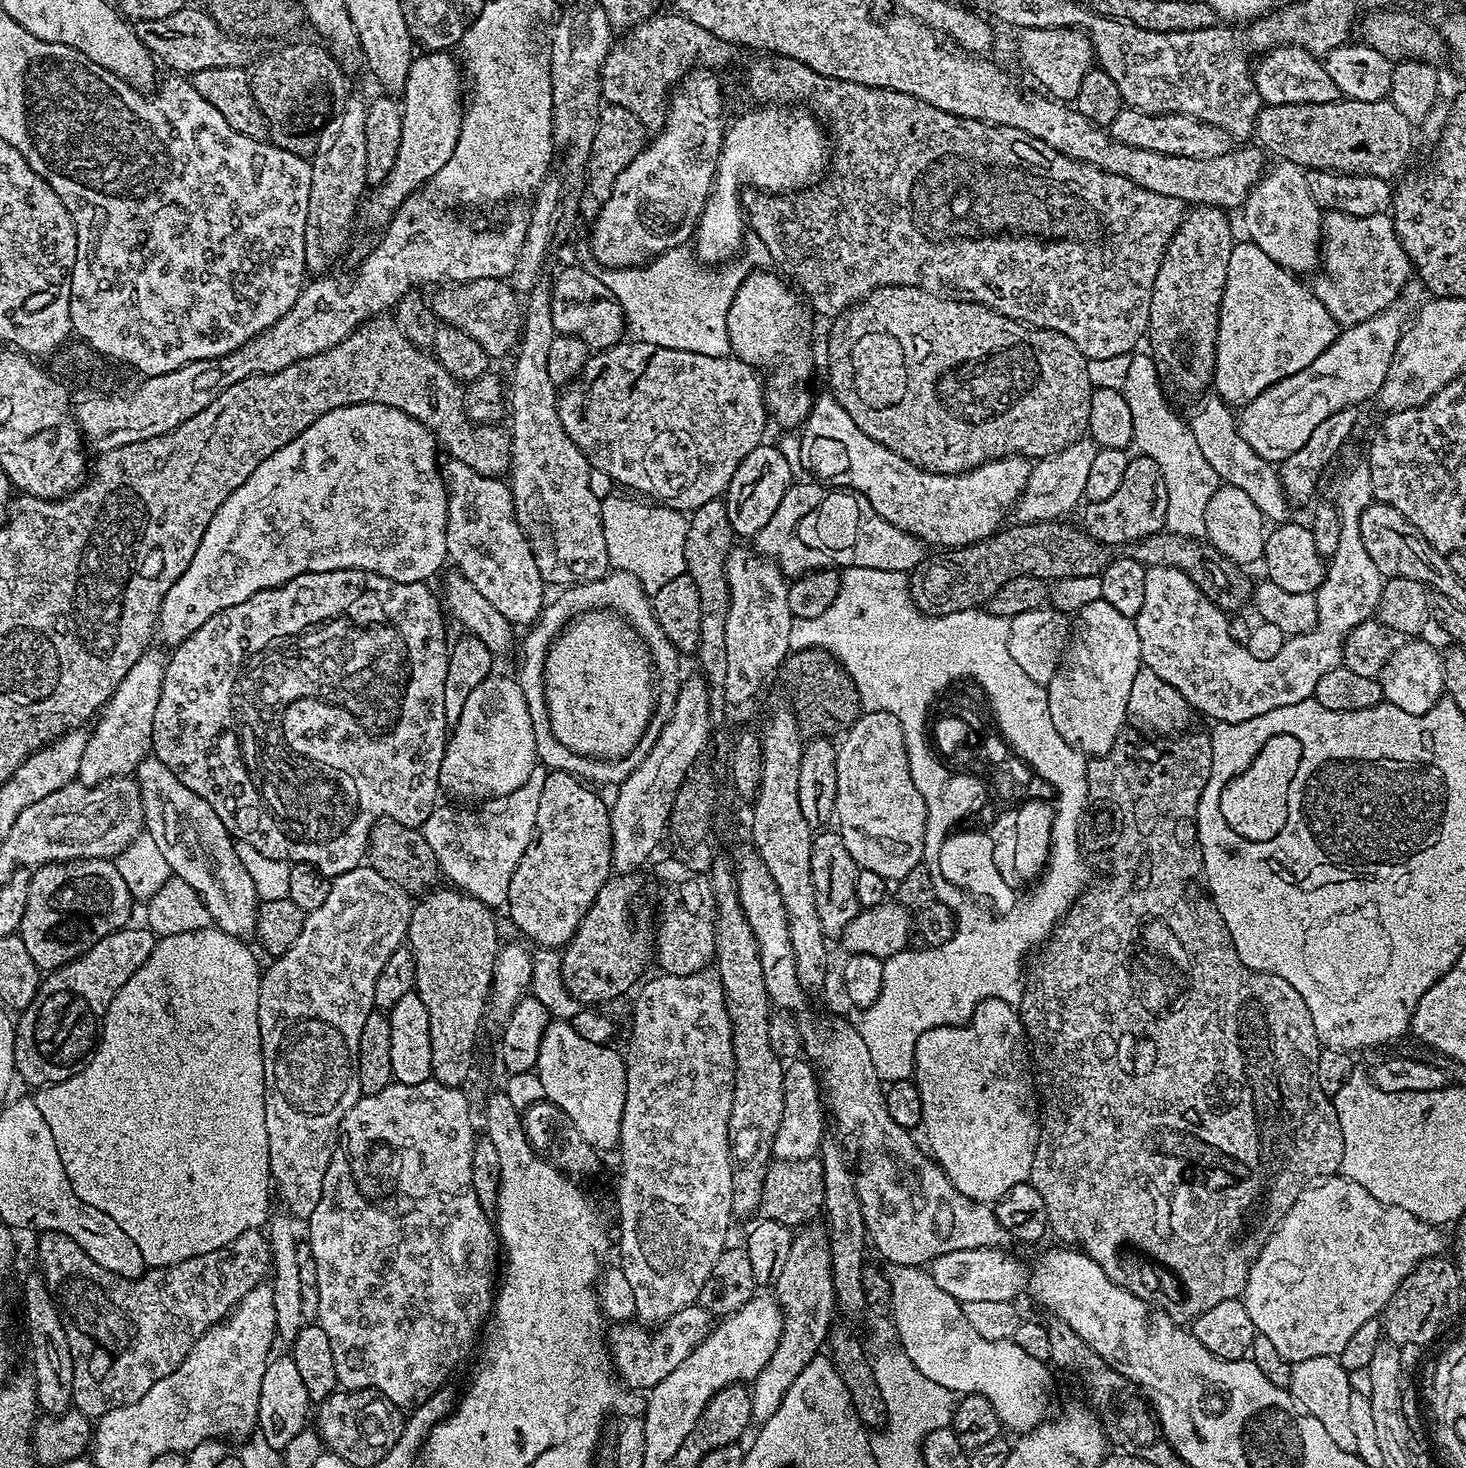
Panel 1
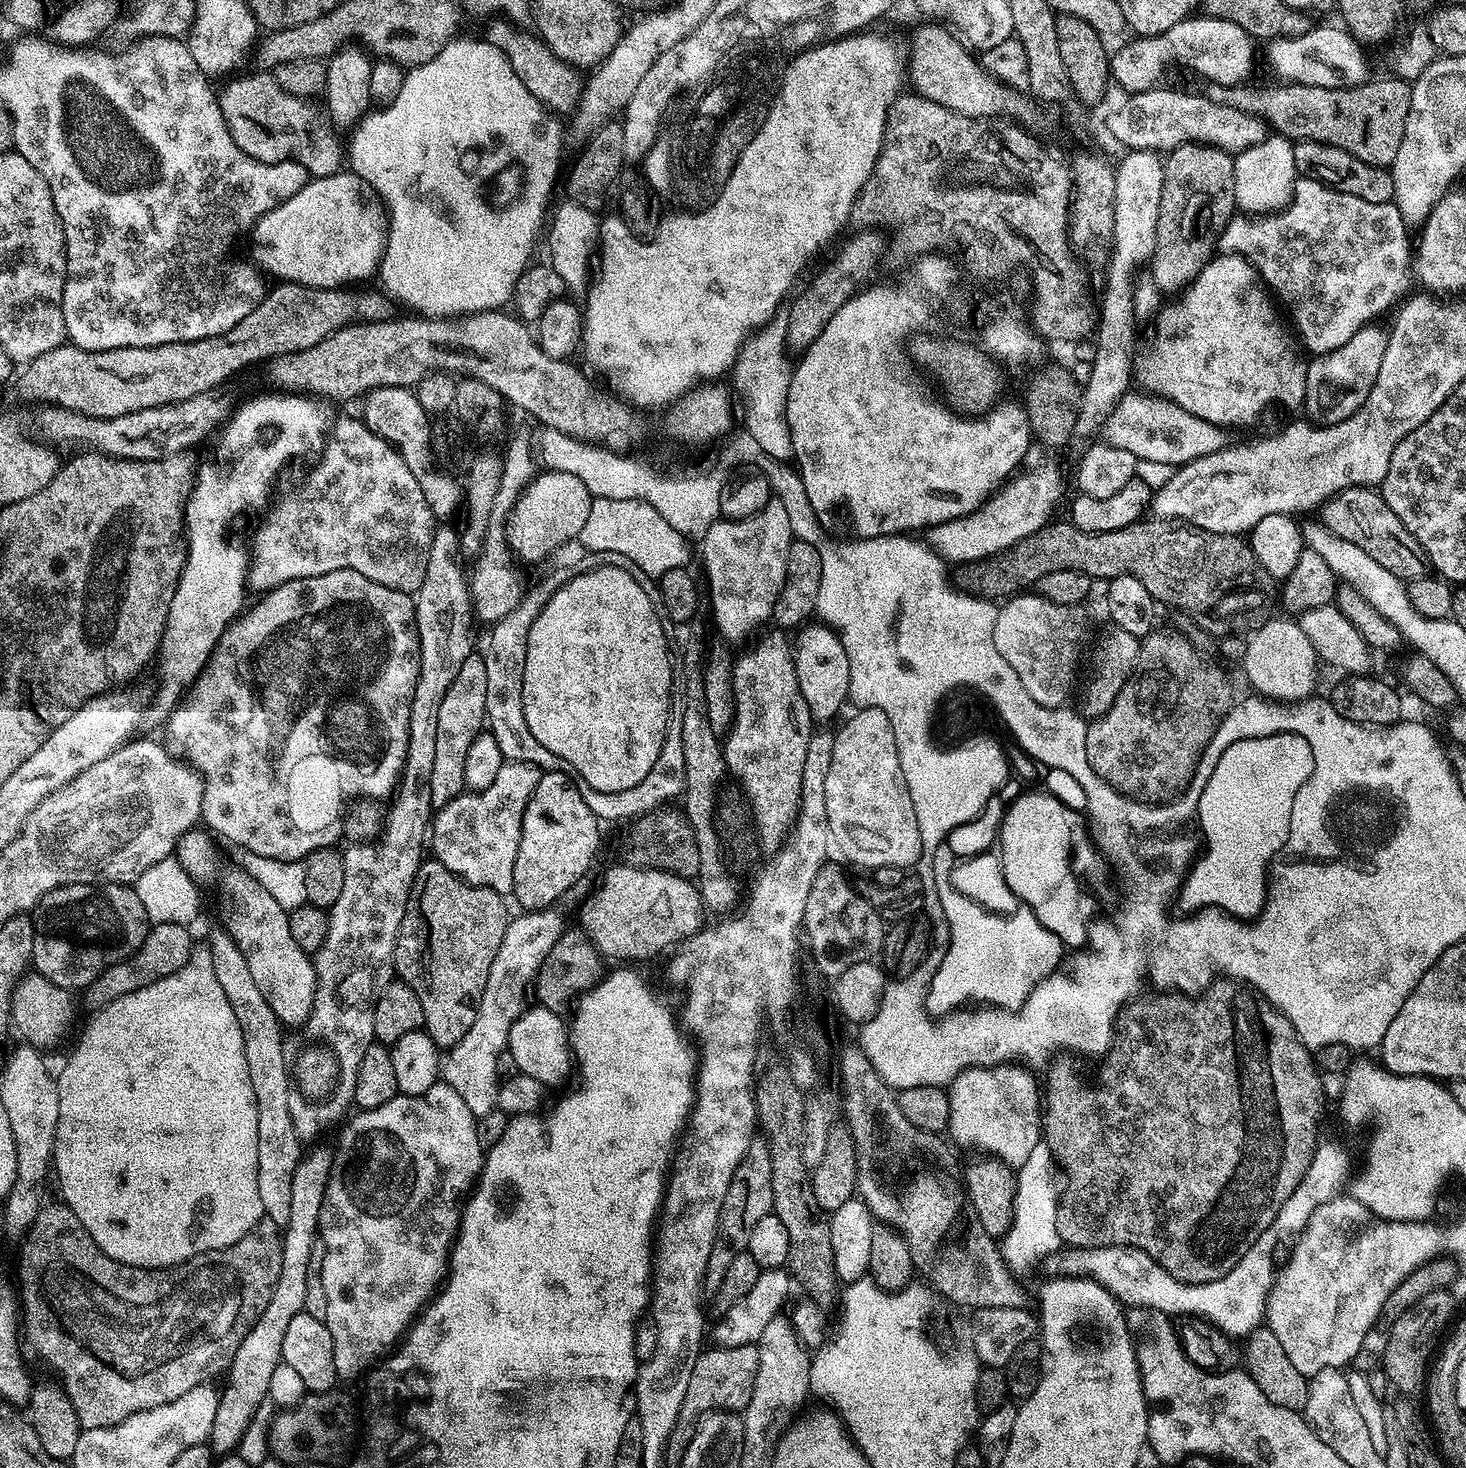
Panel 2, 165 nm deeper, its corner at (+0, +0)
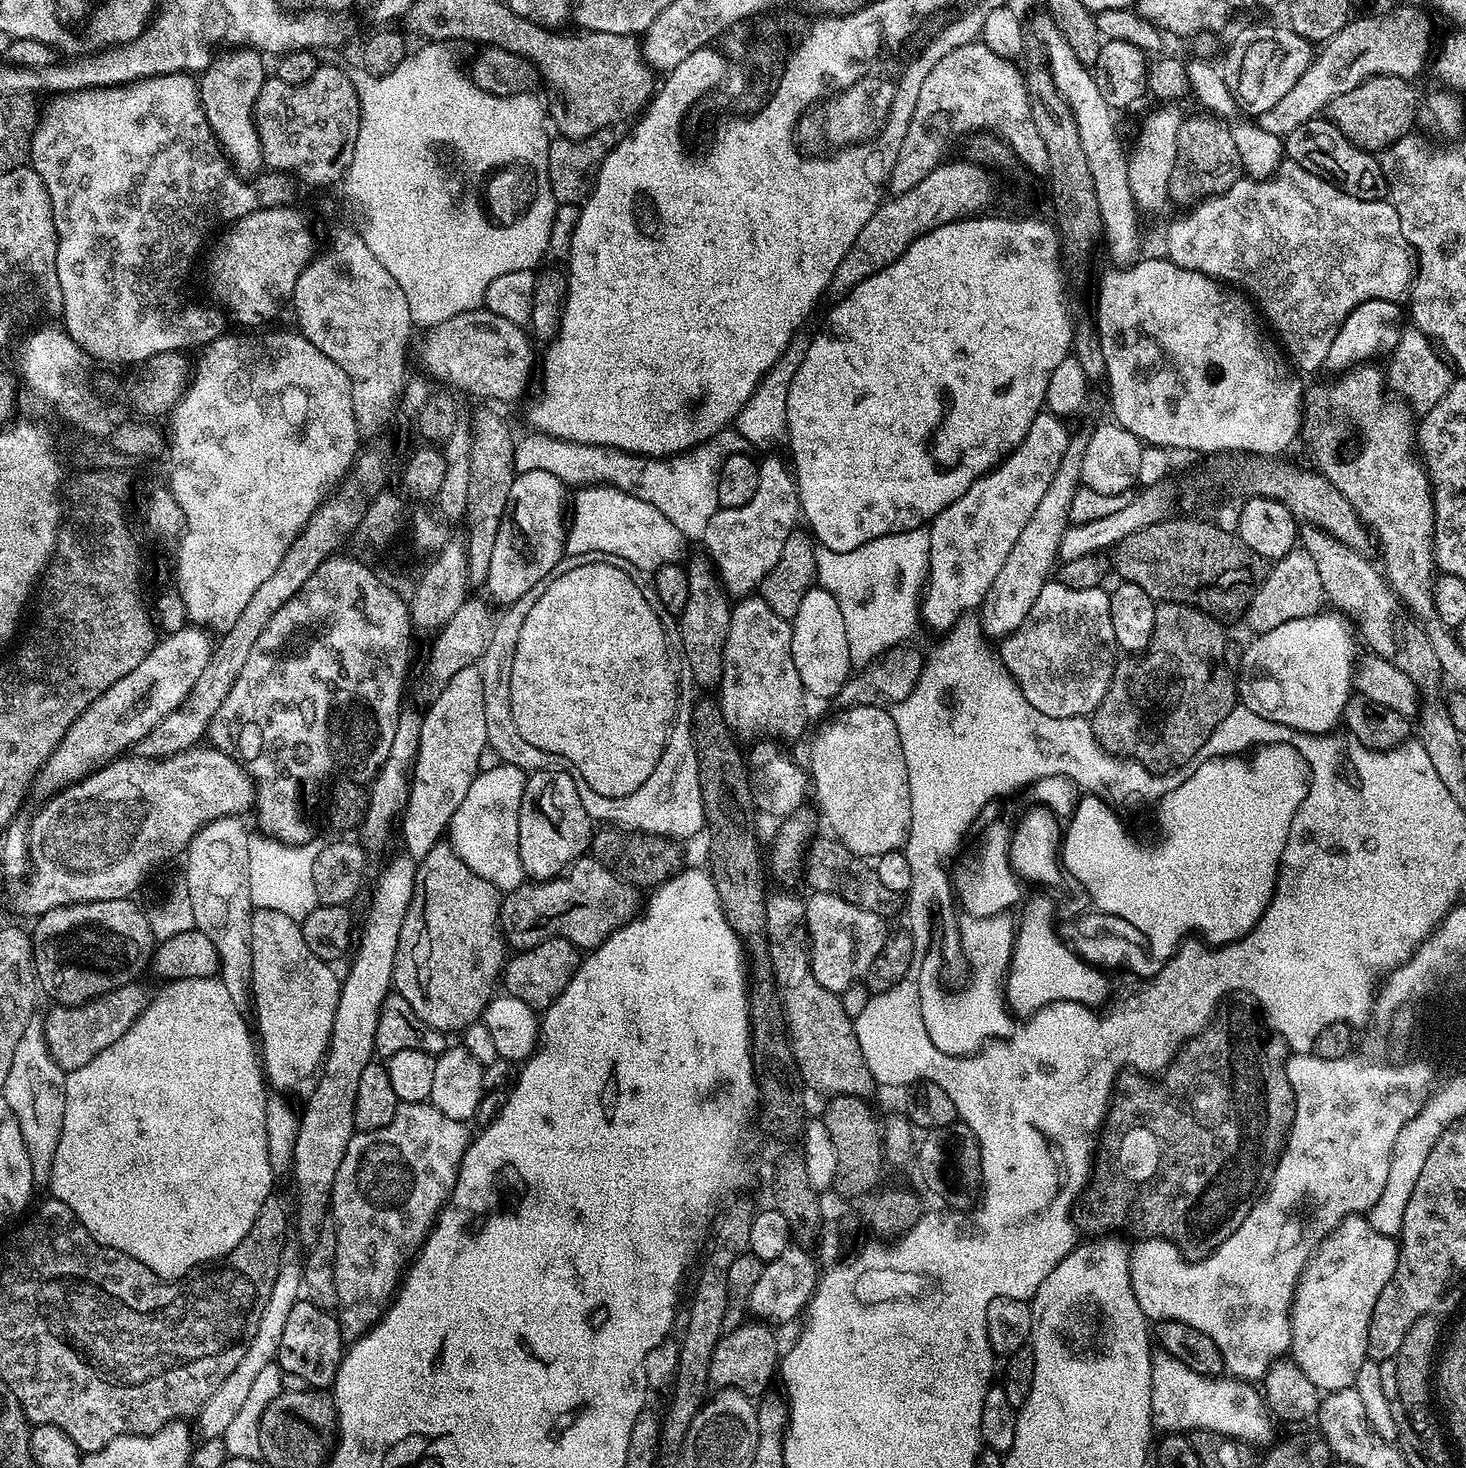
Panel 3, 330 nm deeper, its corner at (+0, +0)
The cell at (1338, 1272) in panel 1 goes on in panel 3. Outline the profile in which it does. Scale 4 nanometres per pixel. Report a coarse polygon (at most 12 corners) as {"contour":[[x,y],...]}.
{"contour":[[1361,1215],[1296,1286],[1290,1356],[1321,1393],[1355,1385],[1397,1241]]}

